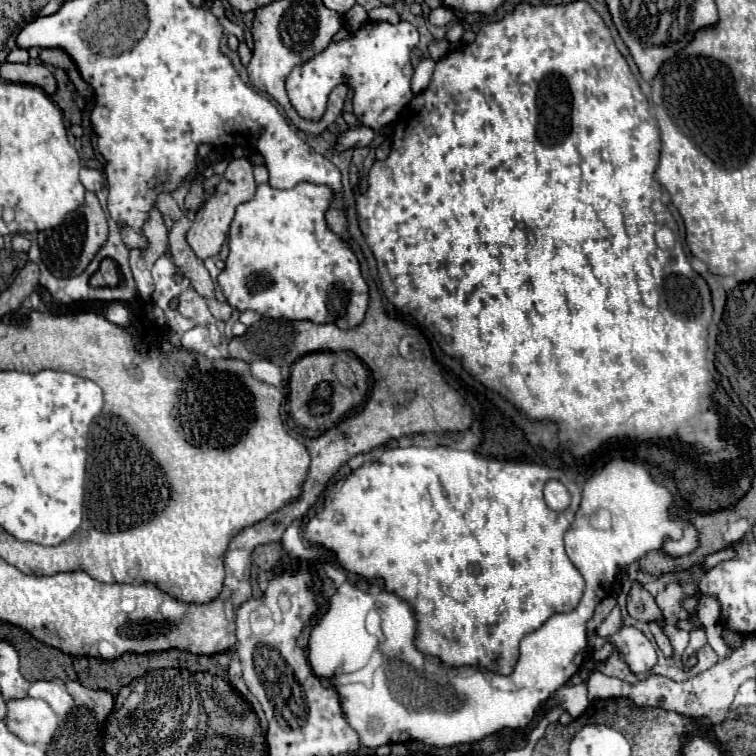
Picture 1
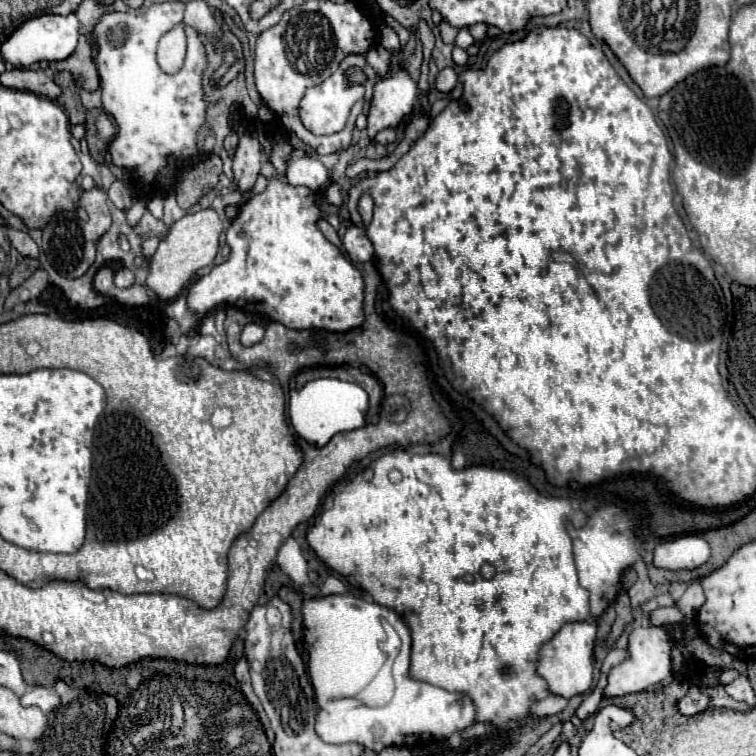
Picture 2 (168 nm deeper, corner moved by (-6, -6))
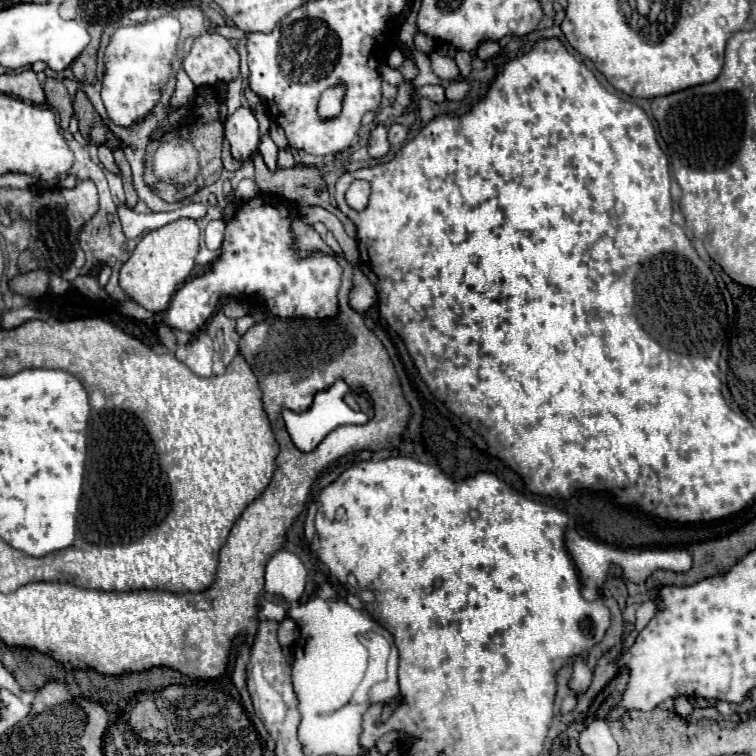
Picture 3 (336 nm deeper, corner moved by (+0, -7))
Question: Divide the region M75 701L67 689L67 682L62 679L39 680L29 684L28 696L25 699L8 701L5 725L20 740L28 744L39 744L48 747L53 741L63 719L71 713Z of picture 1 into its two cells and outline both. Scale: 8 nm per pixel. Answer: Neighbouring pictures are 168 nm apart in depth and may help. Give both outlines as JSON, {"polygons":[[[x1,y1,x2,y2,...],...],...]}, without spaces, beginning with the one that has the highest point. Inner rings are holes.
{"polygons":[[[62,679,39,680,29,684,28,696,46,701,62,718,67,717,75,706,67,682]],[[40,698,8,701,6,708,5,725,24,743,48,747,63,723,62,717]]]}

